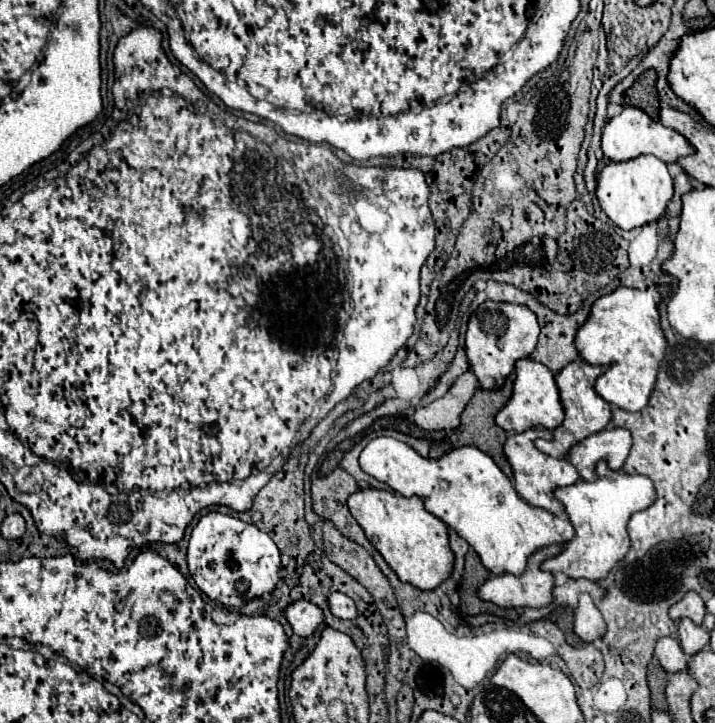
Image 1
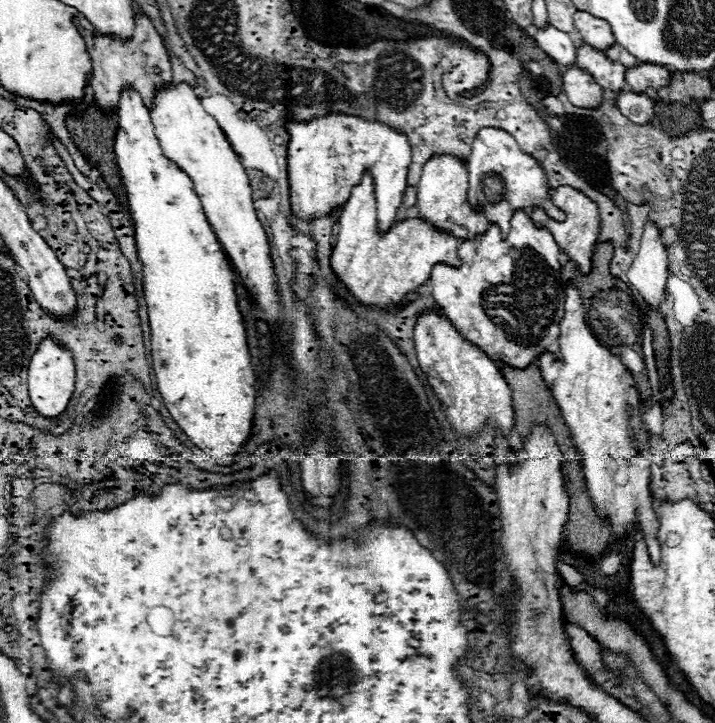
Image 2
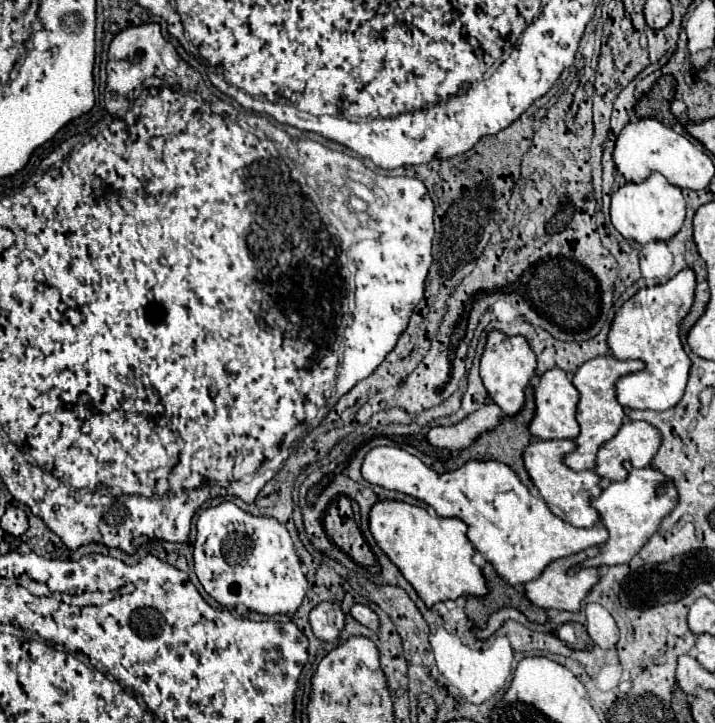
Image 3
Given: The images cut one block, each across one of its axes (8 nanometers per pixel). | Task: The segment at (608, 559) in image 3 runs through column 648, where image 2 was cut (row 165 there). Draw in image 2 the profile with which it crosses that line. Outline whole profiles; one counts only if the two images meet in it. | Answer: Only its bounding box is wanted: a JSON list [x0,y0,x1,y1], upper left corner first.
[468,128,564,236]

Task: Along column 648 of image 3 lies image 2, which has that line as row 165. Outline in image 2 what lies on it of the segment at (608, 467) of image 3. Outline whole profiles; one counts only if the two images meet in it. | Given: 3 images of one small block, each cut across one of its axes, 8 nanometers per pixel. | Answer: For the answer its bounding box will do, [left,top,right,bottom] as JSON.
[418,156,488,240]

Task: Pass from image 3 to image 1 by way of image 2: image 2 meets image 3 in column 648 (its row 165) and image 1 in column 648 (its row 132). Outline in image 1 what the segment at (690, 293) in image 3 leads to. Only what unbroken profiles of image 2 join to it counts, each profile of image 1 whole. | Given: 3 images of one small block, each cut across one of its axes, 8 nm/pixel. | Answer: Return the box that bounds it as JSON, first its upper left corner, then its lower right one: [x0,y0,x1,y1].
[576,286,670,412]

